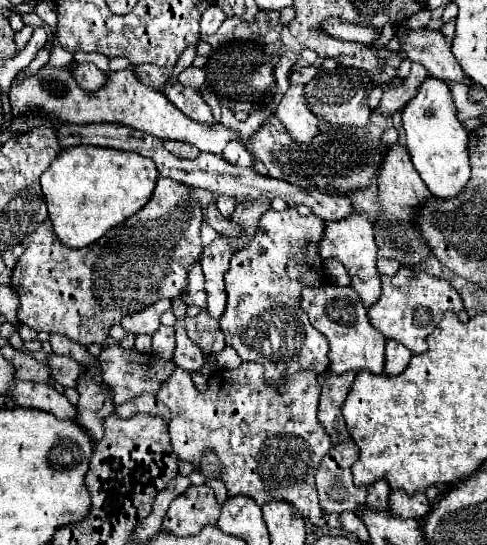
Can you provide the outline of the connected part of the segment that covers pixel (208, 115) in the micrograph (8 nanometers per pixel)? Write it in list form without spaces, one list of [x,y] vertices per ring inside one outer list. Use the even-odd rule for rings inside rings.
[[[180,83],[176,85],[164,85],[162,93],[182,111],[186,113],[188,119],[192,121],[200,121],[202,125],[216,125],[216,119],[212,115],[212,109],[208,107],[208,103],[200,97],[200,93],[196,89],[190,87],[182,87]]]

